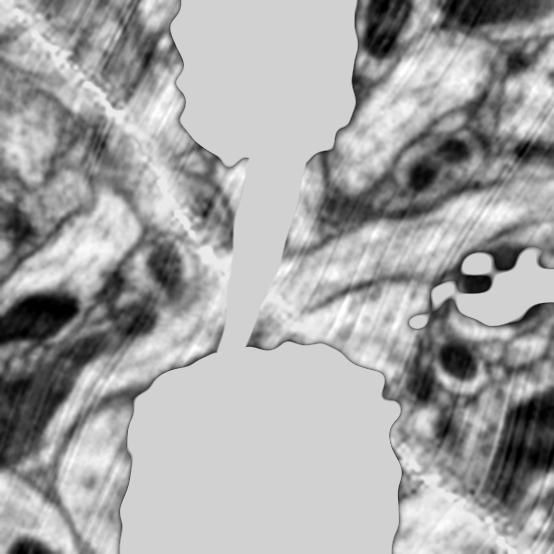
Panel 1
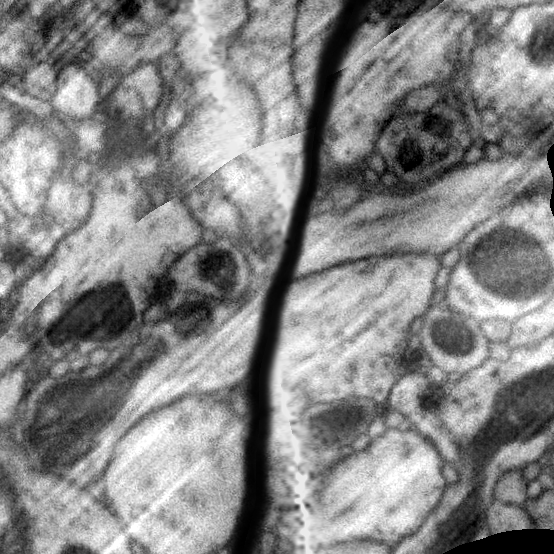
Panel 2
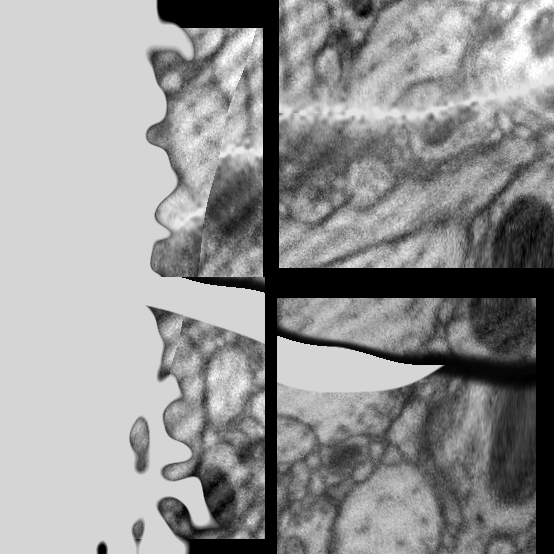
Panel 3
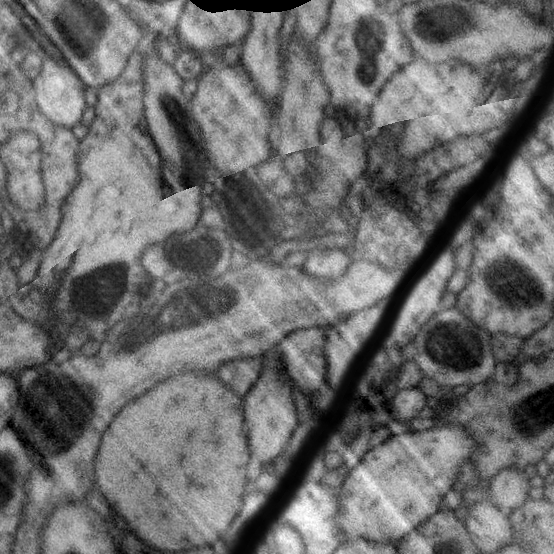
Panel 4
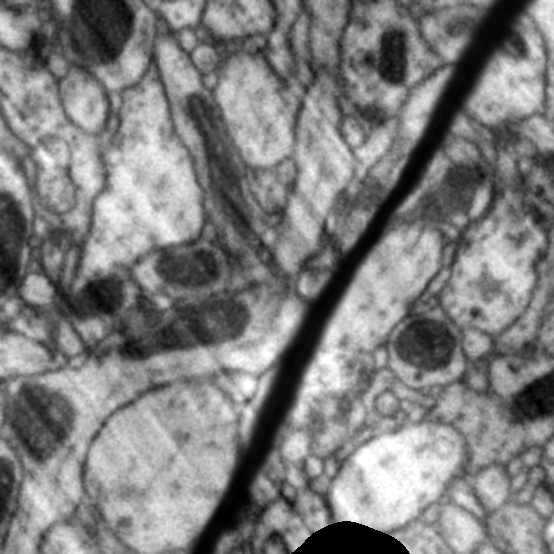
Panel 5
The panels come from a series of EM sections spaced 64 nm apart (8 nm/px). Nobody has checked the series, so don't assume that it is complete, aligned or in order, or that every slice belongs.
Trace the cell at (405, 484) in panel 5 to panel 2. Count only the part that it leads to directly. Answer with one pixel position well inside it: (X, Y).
(380, 495)

